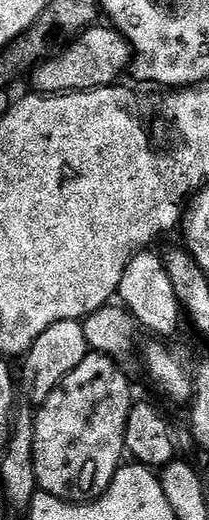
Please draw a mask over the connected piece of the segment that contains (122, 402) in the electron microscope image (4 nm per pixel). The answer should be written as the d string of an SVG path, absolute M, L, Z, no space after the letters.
M89 351L88 356L82 358L82 362L78 362L78 366L74 366L74 370L62 378L62 382L58 382L54 394L39 405L34 416L34 470L39 491L49 492L59 500L87 504L99 498L112 484L114 474L121 468L126 456L126 418L134 403L132 384L116 364L119 363L111 356Z

